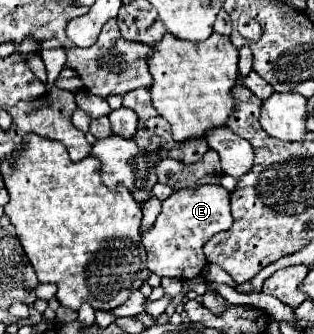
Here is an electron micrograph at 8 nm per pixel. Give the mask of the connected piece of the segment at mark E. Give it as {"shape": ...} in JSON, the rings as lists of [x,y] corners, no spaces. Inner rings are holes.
{"shape":[[[221,185],[179,189],[163,201],[163,209],[149,231],[141,233],[141,243],[147,251],[147,267],[159,277],[193,279],[203,273],[207,265],[203,245],[219,231],[229,229],[233,223],[229,211],[229,191]]]}

